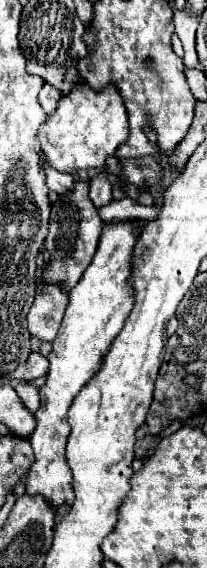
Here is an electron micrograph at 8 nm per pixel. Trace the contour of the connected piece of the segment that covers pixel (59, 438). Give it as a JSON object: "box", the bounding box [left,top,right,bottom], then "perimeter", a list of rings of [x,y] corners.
{"box":[25,223,137,513],"perimeter":[[[115,223],[103,227],[99,247],[91,265],[85,269],[79,283],[69,291],[69,305],[65,309],[63,323],[57,337],[53,339],[53,351],[49,353],[49,373],[47,383],[41,391],[41,407],[37,409],[37,429],[31,435],[31,447],[35,451],[35,463],[29,469],[25,495],[43,495],[43,499],[57,513],[59,507],[73,503],[71,489],[71,469],[65,459],[65,443],[69,435],[67,409],[81,387],[95,375],[103,355],[107,355],[111,341],[121,331],[131,307],[131,291],[127,289],[127,279],[131,275],[131,251],[137,239],[137,231],[129,223]]]}

